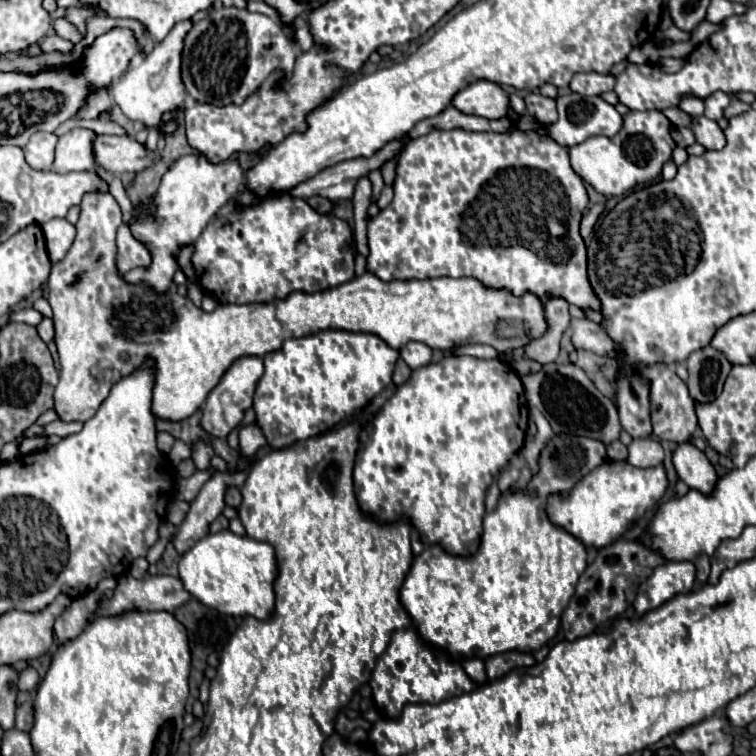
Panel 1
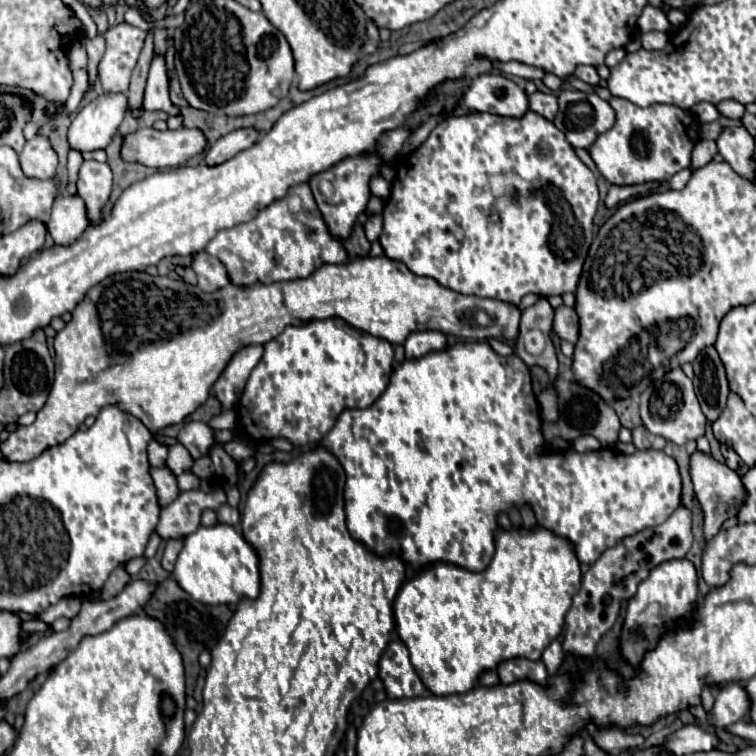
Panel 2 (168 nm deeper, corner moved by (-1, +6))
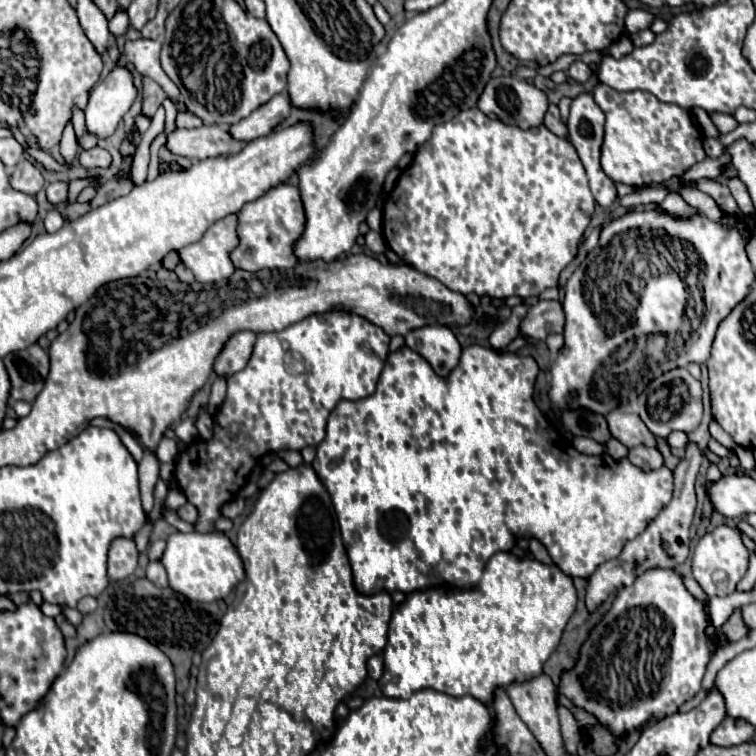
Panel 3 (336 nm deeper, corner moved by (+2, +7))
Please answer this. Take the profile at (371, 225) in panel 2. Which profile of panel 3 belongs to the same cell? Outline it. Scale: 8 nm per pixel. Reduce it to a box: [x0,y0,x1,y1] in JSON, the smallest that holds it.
[366,231,386,253]

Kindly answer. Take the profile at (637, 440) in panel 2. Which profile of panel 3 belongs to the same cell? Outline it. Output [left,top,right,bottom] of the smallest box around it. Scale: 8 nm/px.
[628,445,664,469]

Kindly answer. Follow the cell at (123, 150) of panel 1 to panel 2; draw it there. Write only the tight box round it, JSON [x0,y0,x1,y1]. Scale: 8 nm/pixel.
[121,126,207,168]

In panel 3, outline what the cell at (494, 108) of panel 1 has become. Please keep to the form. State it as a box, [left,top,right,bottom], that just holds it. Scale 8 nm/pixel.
[478,77,548,129]

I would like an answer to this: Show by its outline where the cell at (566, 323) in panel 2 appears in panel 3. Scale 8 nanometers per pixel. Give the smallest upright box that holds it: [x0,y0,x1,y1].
[522,301,566,339]

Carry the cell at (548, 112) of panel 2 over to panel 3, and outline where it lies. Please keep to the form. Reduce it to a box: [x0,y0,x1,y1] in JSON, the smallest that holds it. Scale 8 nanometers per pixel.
[544,103,568,137]

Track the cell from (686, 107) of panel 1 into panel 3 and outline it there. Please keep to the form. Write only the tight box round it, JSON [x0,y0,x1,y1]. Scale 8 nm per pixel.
[708,113,738,133]

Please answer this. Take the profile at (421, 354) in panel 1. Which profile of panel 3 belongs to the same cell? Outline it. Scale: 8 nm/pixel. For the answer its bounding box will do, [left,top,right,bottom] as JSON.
[406,325,460,375]

